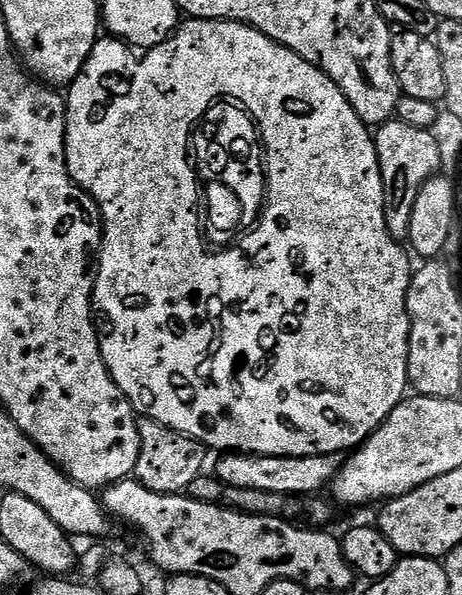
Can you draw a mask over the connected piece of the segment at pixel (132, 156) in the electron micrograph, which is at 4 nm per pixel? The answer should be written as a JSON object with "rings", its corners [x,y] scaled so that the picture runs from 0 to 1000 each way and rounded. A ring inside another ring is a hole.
{"rings":[[[409,30],[385,42],[383,55],[364,64],[353,74],[320,79],[307,97],[297,97],[299,86],[281,81],[273,72],[242,62],[212,62],[203,74],[195,97],[180,108],[177,118],[156,139],[145,145],[145,170],[141,175],[141,274],[158,304],[208,336],[219,353],[223,375],[223,398],[214,415],[214,439],[206,447],[206,472],[201,477],[201,518],[227,539],[214,555],[219,570],[219,597],[236,620],[236,630],[249,645],[275,666],[299,697],[329,703],[348,716],[364,716],[368,723],[385,723],[390,729],[405,729],[424,743],[435,743],[455,758],[519,760],[524,763],[584,763],[587,766],[690,766],[693,763],[738,763],[762,760],[781,745],[799,738],[818,719],[835,709],[842,696],[879,667],[887,654],[885,645],[885,526],[881,524],[881,491],[890,466],[887,429],[879,415],[861,402],[842,393],[833,368],[833,311],[816,267],[816,240],[801,213],[760,182],[751,161],[742,161],[738,150],[703,126],[697,118],[682,114],[656,94],[630,87],[619,77],[606,77],[569,54],[548,44],[530,44],[522,37],[468,37],[455,30]],[[545,371],[556,373],[556,387],[548,387],[515,413],[498,420],[472,418],[457,430],[435,420],[435,397],[455,400],[465,410],[478,410],[502,397],[506,383],[535,380]]]}

